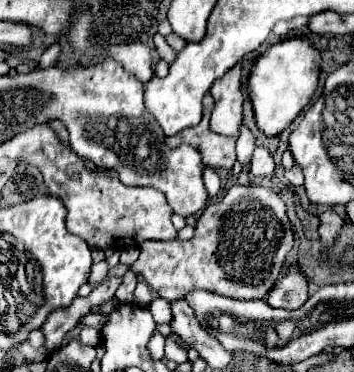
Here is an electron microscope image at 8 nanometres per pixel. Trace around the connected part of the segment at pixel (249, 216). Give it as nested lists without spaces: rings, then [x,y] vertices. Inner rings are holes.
[[[232,186],[220,202],[204,208],[190,240],[142,242],[140,256],[130,268],[142,274],[166,302],[186,298],[192,290],[208,290],[238,300],[264,300],[278,280],[292,244],[294,232],[286,218],[286,204],[274,190]]]

